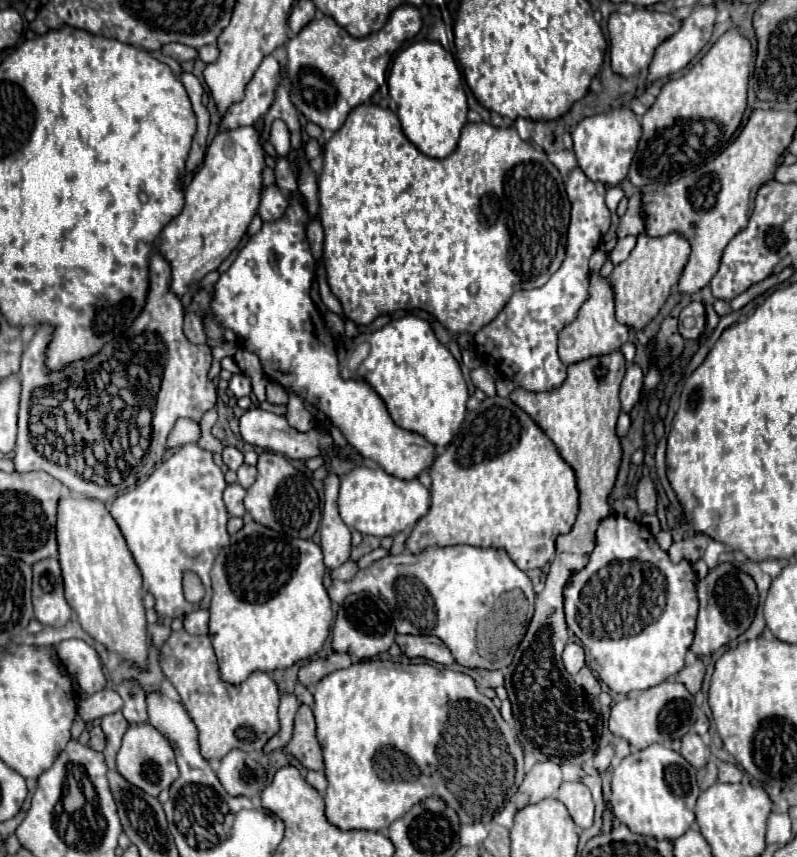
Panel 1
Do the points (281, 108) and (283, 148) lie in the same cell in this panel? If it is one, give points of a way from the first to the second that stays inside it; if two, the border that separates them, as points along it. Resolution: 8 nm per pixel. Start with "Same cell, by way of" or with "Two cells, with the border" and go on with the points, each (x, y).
Two cells, with the border (272, 121), (280, 119), (287, 124), (287, 127), (290, 129), (291, 134), (292, 152)

